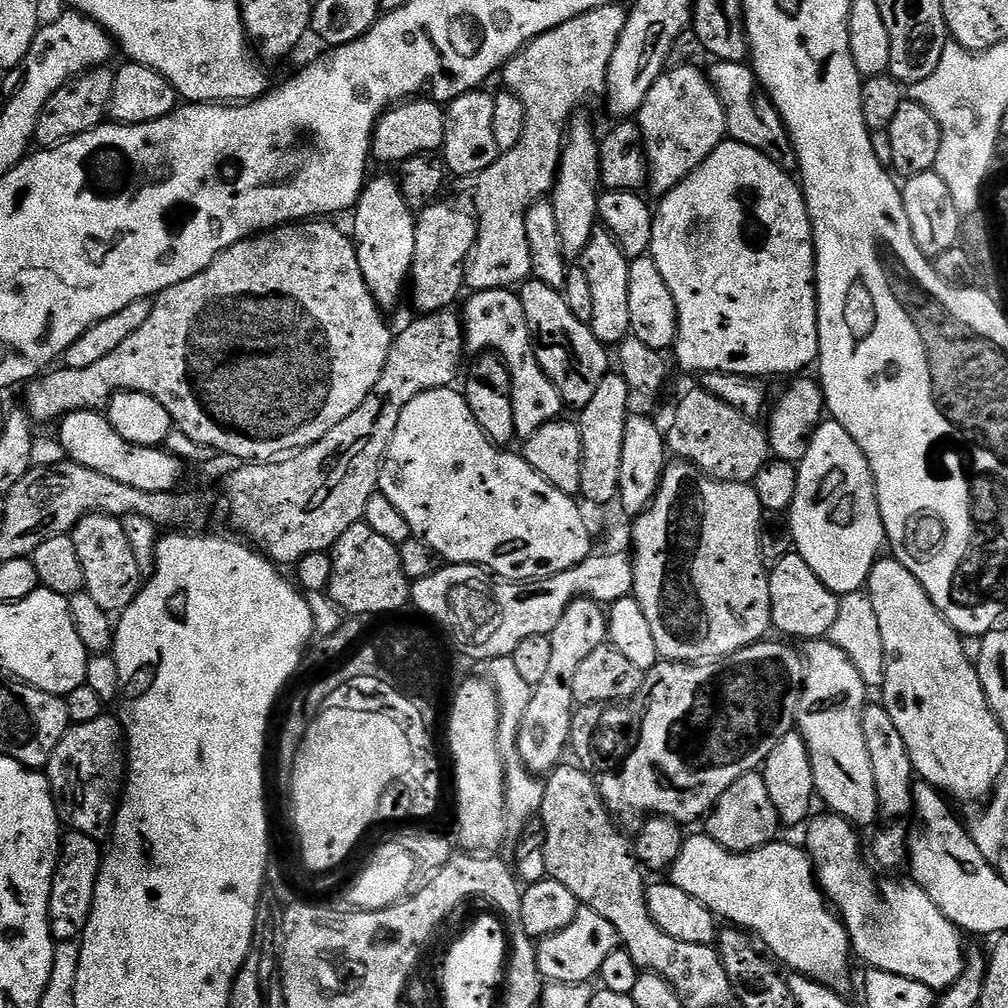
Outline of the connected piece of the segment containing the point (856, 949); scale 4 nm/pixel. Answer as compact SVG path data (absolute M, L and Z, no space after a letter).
M813 815L807 821L808 844L806 851L812 858L812 866L816 869L816 883L820 885L829 905L838 913L848 932L848 943L851 951L860 960L865 960L868 968L886 970L890 974L902 974L902 978L910 978L914 982L922 982L933 990L949 988L962 974L966 963L965 933L950 922L934 902L930 902L930 894L922 890L911 879L888 880L884 884L884 896L872 877L872 872L864 868L864 860L860 857L860 840L856 837L857 829L841 816Z

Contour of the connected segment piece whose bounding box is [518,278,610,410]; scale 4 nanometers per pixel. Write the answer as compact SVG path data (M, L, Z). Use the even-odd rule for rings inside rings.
M529 278L519 285L518 295L542 370L550 378L550 382L556 387L569 409L584 408L586 402L594 398L602 378L609 375L609 349L602 342L598 342L598 338L594 338L589 325L574 318L570 306L566 306L561 289L546 286L546 282Z

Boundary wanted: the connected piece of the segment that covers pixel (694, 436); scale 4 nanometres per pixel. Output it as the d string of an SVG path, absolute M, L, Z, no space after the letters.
M696 390L681 398L672 416L672 425L666 428L666 447L673 457L689 460L718 480L747 484L755 481L758 470L770 459L768 433L758 425L755 419L744 416L722 398Z

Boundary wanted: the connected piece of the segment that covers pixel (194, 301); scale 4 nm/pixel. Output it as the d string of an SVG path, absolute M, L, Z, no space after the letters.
M293 222L259 233L247 240L230 246L206 270L194 274L194 278L186 278L186 282L178 282L178 286L170 286L165 292L152 300L150 318L142 325L142 330L134 330L118 350L113 350L102 358L102 362L93 362L86 370L57 367L45 371L27 385L28 404L26 411L37 425L59 422L72 412L107 409L108 403L119 392L141 392L166 406L172 415L172 423L194 443L212 447L224 456L233 456L236 462L272 462L285 454L318 442L318 438L326 438L338 422L343 422L366 402L370 390L378 386L378 378L382 378L386 358L390 354L390 346L394 339L393 329L388 329L385 313L374 302L370 290L366 286L366 278L362 278L362 266L358 266L358 254L351 235L339 232L332 222Z

